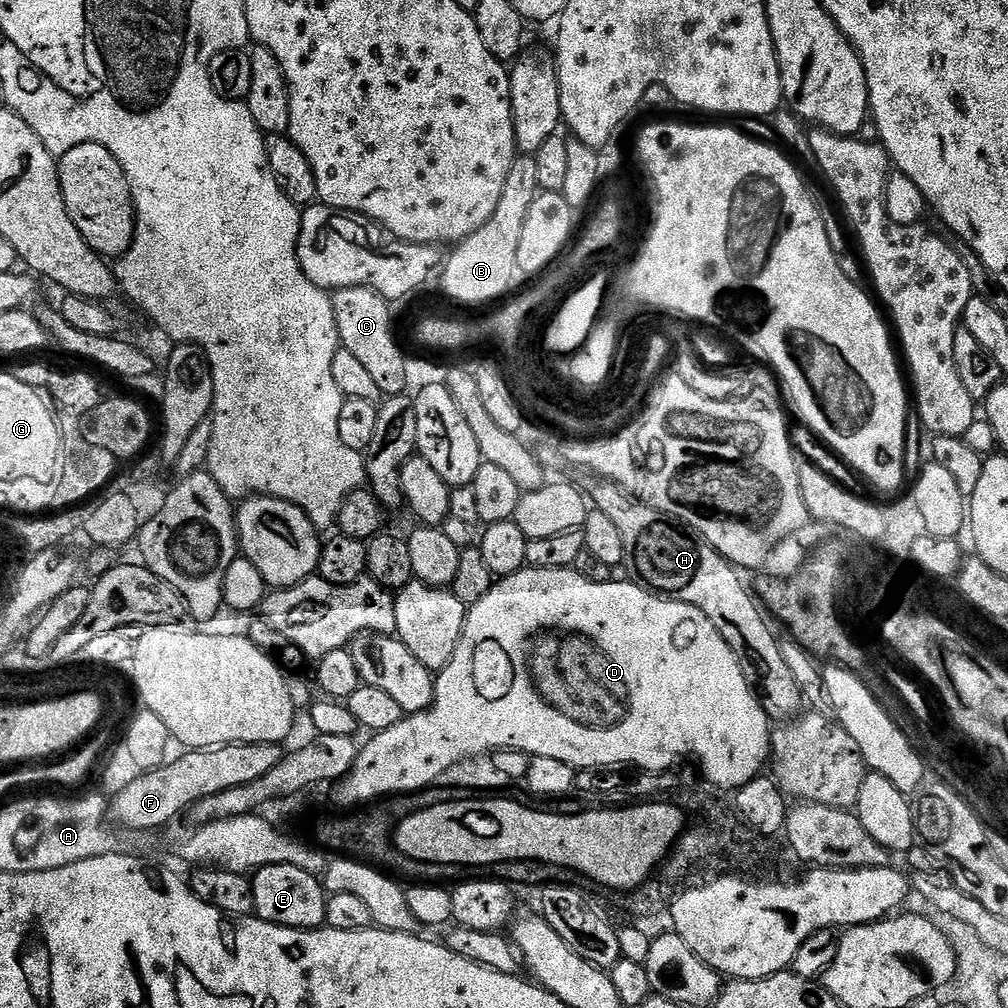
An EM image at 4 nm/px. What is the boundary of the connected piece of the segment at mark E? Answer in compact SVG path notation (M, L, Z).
M271 864L259 868L251 877L251 882L256 907L255 915L259 919L283 928L311 930L325 927L329 893L325 892L320 876L310 874L306 870L298 870L298 866Z

